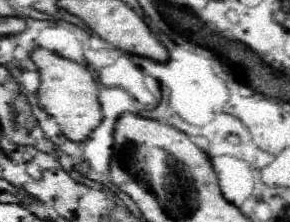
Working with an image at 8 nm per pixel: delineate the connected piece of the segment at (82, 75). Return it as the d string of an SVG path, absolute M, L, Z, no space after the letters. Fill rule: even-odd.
M36 48L32 52L32 60L40 72L40 88L38 88L38 104L44 112L48 112L60 126L62 134L72 142L82 142L88 134L102 122L102 112L98 104L96 80L92 72L78 62L62 58L46 48Z

